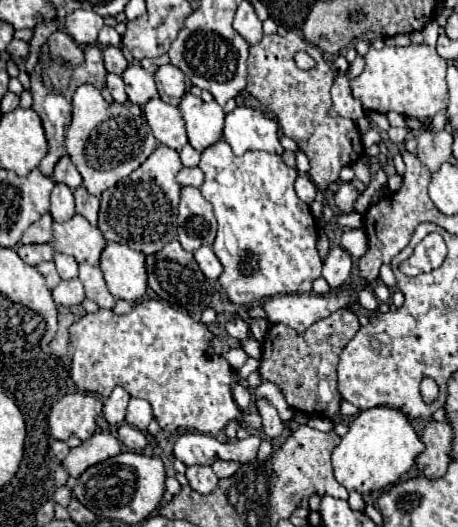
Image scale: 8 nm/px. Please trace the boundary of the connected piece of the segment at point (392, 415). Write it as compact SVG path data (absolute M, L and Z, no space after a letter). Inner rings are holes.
M377 406L363 410L349 426L349 432L341 438L331 454L333 476L349 492L357 490L359 494L383 490L393 486L401 474L409 472L415 464L417 454L423 450L419 436L415 434L411 420L393 408Z

